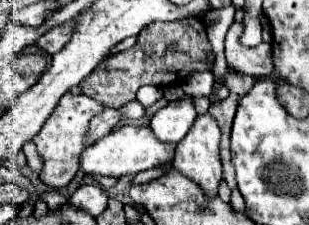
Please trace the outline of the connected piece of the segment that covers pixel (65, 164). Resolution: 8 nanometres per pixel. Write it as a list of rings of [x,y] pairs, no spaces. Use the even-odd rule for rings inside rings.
[[[67,92],[59,101],[54,112],[47,119],[47,127],[41,127],[41,131],[33,137],[33,143],[37,145],[39,155],[43,157],[43,171],[39,173],[41,181],[53,189],[65,187],[75,173],[79,171],[79,153],[83,151],[83,139],[89,127],[91,117],[99,115],[105,107],[85,95],[74,95]],[[55,117],[61,121],[55,121]]]

